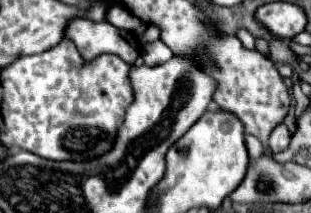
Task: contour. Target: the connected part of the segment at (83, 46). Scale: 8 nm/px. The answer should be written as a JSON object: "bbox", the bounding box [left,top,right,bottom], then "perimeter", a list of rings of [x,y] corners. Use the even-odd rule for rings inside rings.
{"bbox":[65,18,139,64],"perimeter":[[[73,18],[65,28],[65,38],[69,38],[85,62],[91,62],[99,54],[111,52],[133,64],[139,56],[135,42],[127,42],[123,32],[109,22],[89,22],[89,18]]]}

